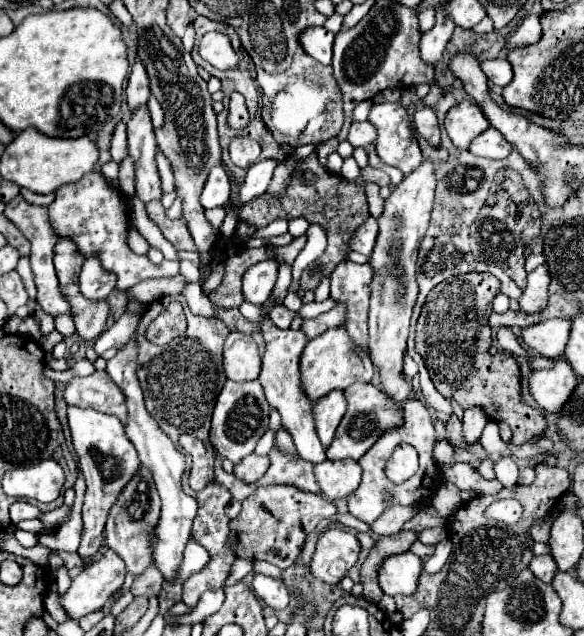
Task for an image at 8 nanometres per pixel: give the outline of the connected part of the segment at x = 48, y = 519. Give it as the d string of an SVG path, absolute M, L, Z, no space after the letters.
M62 505L62 507L58 507L58 509L50 511L50 513L42 513L42 515L40 515L40 521L44 523L46 529L56 529L56 527L60 527L64 521L68 521L68 517L70 517L70 507Z

